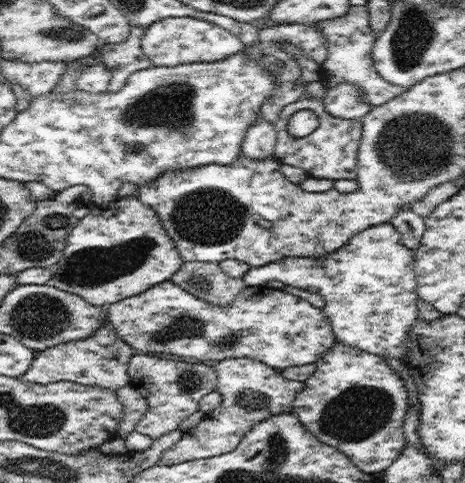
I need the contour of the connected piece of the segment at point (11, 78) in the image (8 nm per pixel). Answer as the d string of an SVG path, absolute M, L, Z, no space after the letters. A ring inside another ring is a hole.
M2 59L2 74L8 83L18 83L32 98L53 91L66 70L66 63L43 61L24 63Z

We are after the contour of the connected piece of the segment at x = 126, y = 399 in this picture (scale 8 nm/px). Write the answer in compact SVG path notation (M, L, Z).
M132 384L119 388L115 393L124 405L124 414L117 430L117 436L124 439L135 430L135 426L142 420L148 410L148 403L146 397L140 394L140 391Z

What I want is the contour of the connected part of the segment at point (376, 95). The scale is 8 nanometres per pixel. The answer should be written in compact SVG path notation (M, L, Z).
M351 5L348 12L341 18L321 21L315 23L314 26L323 32L327 38L328 57L323 66L328 69L329 73L328 80L326 80L328 89L342 83L352 83L360 89L361 100L372 107L382 106L385 102L400 96L407 90L402 86L392 86L390 82L384 81L384 78L380 78L380 74L374 68L372 50L377 36L374 36L374 32L370 28L370 15L367 5Z

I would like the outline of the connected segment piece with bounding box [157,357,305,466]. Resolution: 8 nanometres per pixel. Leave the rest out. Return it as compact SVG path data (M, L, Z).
M250 357L225 358L217 363L215 371L217 374L215 390L220 392L222 402L216 409L206 412L205 417L196 426L188 431L183 431L181 439L171 449L162 453L157 464L172 466L176 463L192 461L197 458L211 458L212 456L232 452L240 444L243 436L249 430L252 430L253 426L264 422L266 418L271 416L291 412L296 395L300 394L305 385L305 382L288 380L284 375L278 373L277 369Z

